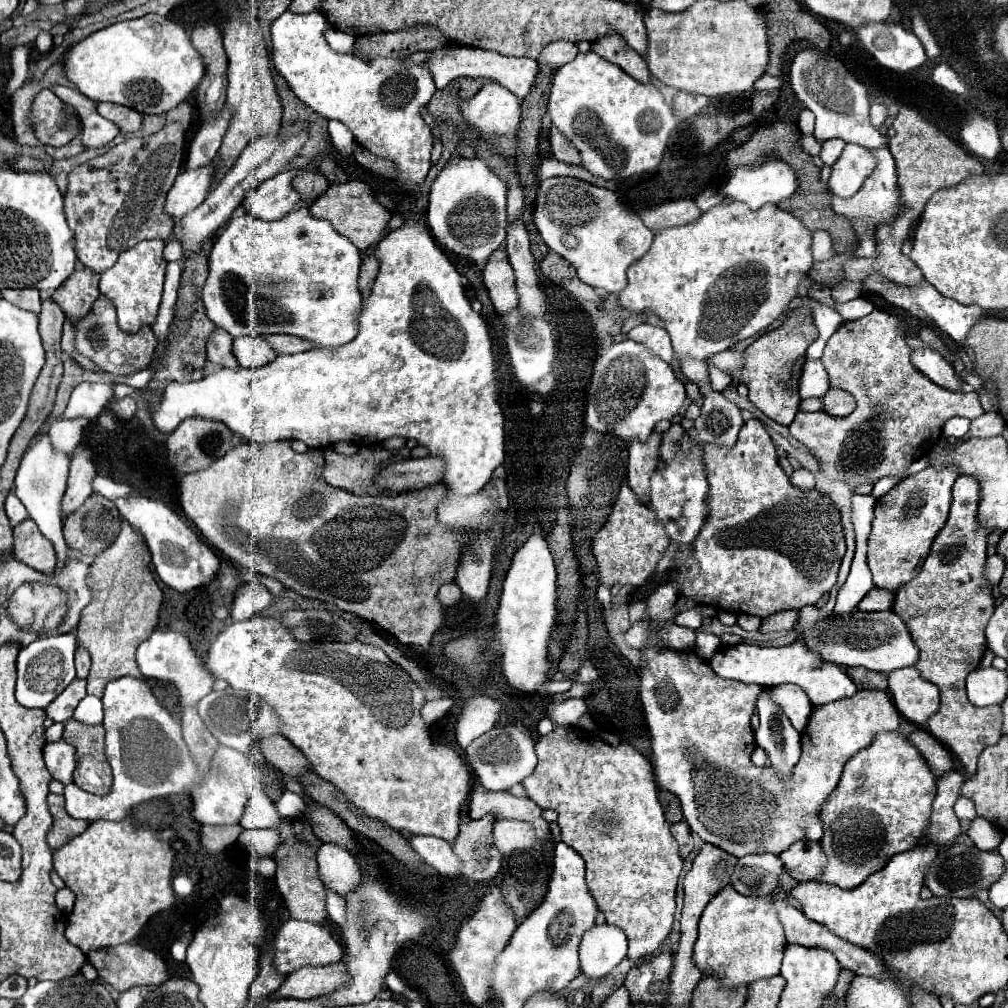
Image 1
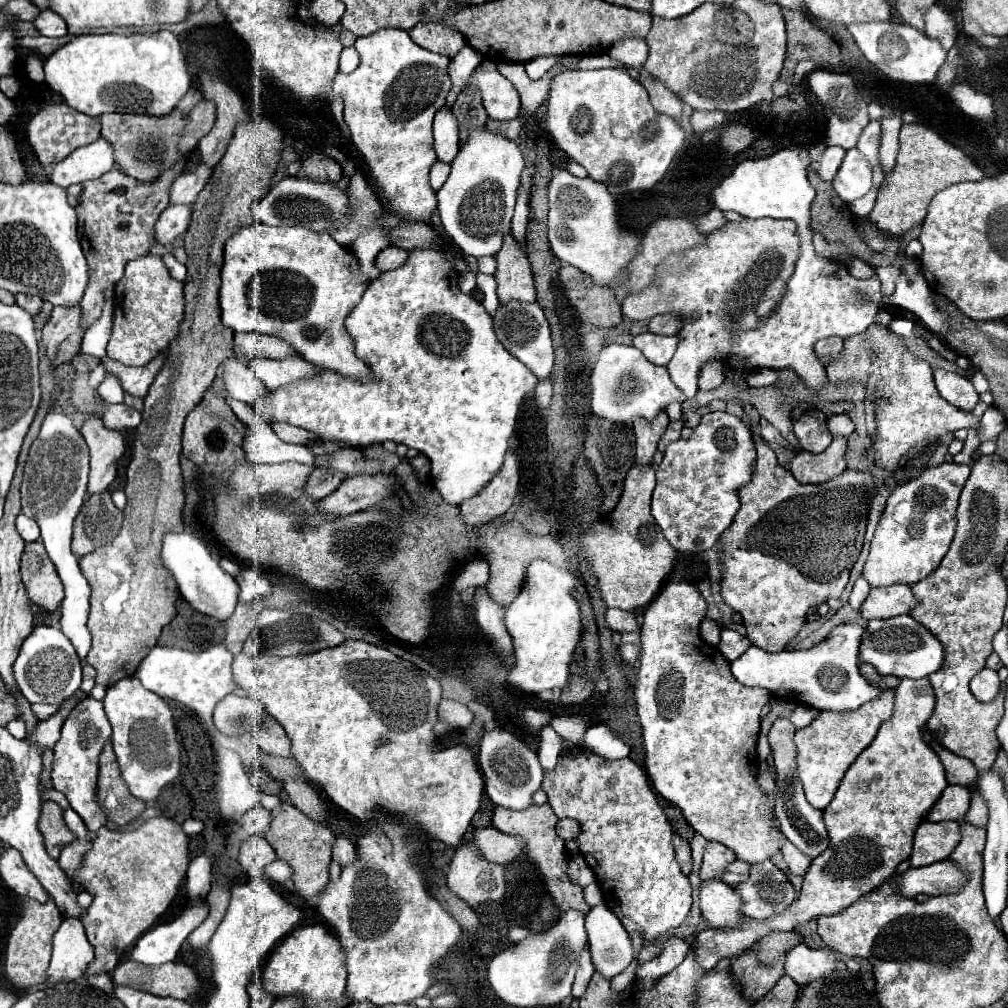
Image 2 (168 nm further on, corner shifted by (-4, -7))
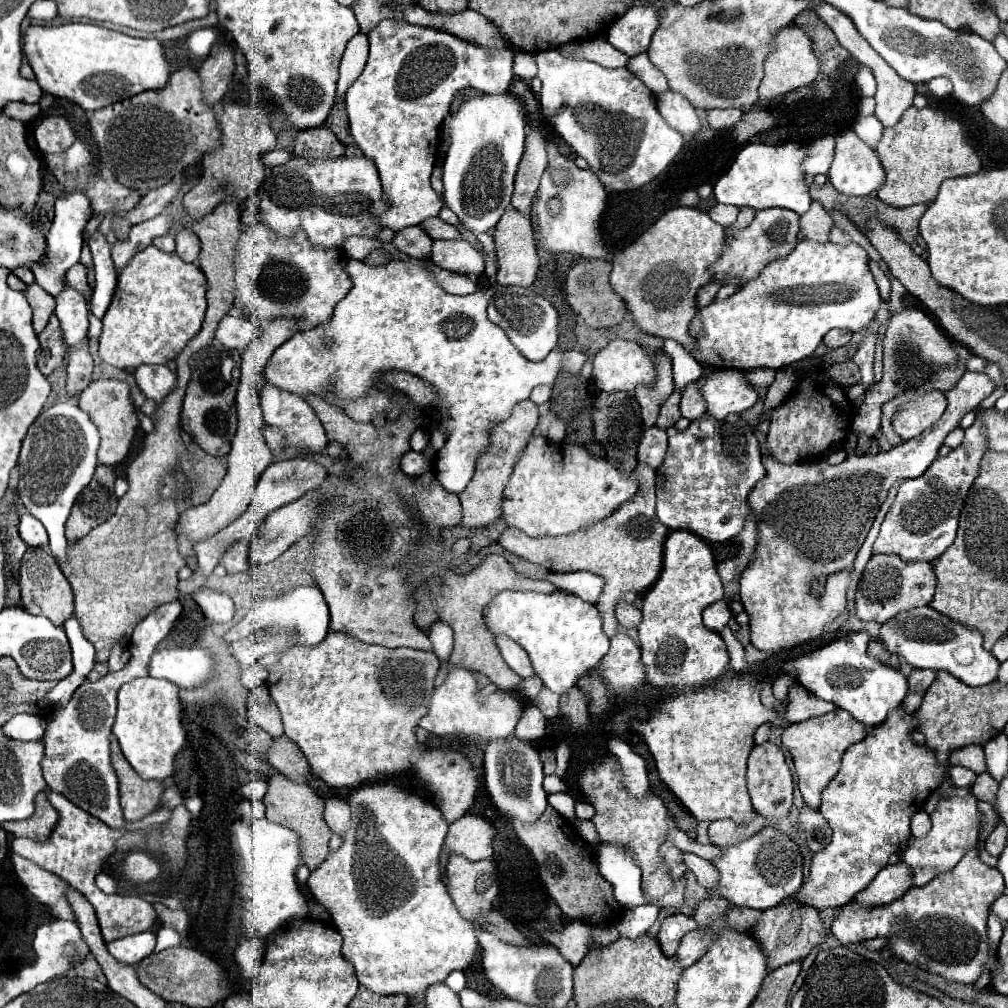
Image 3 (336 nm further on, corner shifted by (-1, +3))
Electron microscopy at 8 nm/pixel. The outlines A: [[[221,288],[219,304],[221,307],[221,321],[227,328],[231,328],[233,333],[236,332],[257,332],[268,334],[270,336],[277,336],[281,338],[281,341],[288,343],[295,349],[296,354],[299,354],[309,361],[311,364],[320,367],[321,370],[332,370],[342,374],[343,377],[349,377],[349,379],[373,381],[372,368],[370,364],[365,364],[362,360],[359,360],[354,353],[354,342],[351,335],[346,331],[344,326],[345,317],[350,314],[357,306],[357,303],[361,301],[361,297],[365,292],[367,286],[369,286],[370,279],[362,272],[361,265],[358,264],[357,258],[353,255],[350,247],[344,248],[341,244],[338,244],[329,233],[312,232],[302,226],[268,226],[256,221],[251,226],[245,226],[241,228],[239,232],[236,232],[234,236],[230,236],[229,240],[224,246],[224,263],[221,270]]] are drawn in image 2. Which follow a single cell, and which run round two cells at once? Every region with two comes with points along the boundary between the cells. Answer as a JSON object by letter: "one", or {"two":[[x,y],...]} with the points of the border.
{"A":"one"}

